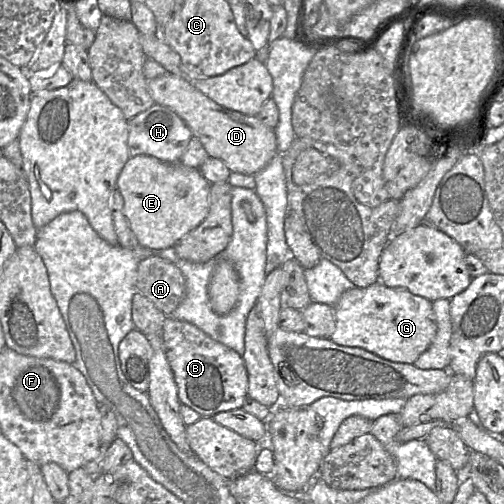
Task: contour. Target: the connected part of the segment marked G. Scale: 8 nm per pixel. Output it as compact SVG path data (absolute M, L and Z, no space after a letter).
M380 281L366 287L353 287L340 297L333 306L336 326L330 340L340 346L363 348L392 362L414 364L418 357L432 344L437 333L433 303L409 292L405 288L390 288Z

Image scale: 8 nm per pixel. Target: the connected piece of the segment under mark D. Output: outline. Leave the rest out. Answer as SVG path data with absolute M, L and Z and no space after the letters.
M167 72L162 76L147 80L147 87L154 102L177 114L189 127L193 137L202 143L209 157L221 160L231 172L254 175L278 153L274 129L263 124L257 116L245 115L222 107L185 79Z

